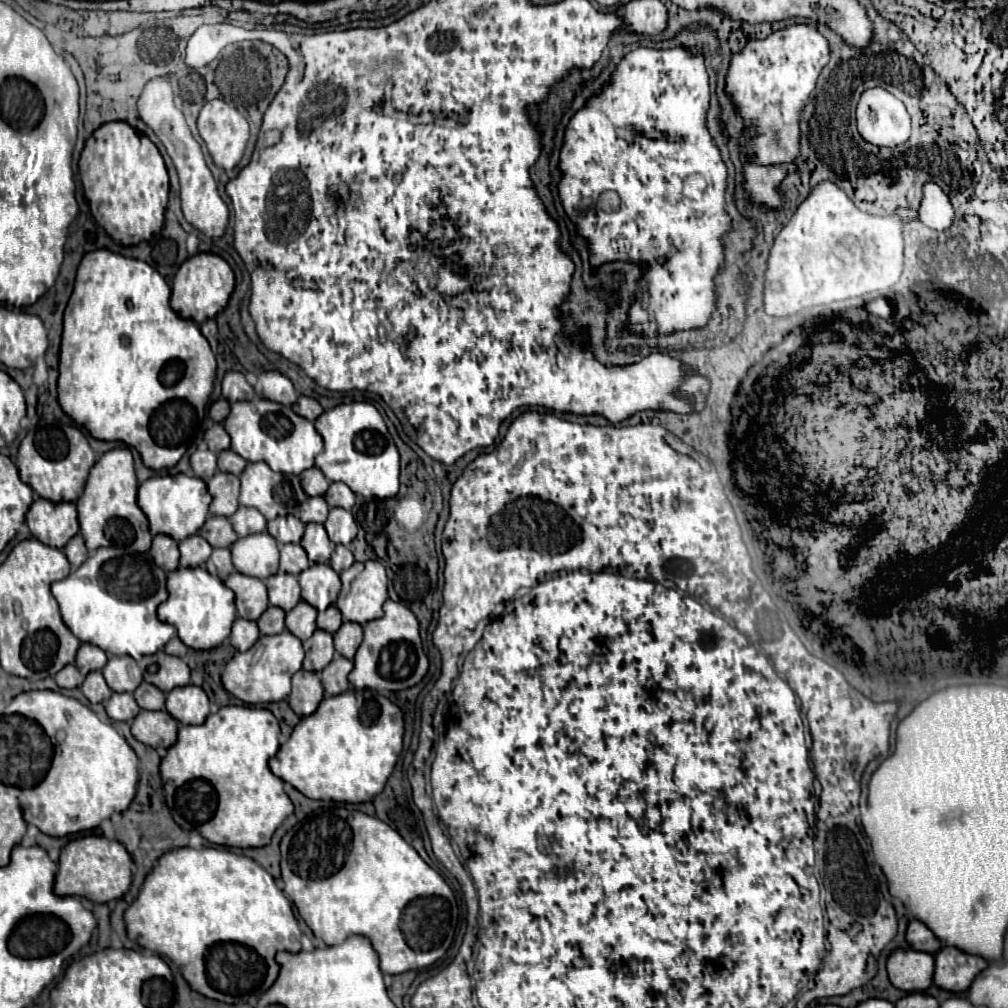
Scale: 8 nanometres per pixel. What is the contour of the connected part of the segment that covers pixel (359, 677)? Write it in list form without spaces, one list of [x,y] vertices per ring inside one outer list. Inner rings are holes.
[[[387,600],[385,606],[385,616],[379,620],[371,620],[363,626],[363,642],[355,654],[355,668],[349,674],[349,682],[355,690],[391,690],[399,692],[405,688],[411,688],[421,682],[421,678],[427,674],[429,662],[423,652],[421,636],[419,636],[419,622],[413,616],[413,612],[393,600]]]

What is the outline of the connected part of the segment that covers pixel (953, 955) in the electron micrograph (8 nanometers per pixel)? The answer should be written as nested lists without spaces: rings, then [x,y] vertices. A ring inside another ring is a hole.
[[[943,946],[935,954],[933,982],[947,992],[965,992],[971,986],[973,978],[985,968],[985,958],[961,952],[953,946]]]

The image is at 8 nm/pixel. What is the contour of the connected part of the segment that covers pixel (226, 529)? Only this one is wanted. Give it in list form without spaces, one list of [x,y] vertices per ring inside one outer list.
[[[209,516],[205,526],[199,530],[199,534],[213,546],[213,548],[229,548],[235,540],[237,534],[231,528],[227,518],[221,516]]]

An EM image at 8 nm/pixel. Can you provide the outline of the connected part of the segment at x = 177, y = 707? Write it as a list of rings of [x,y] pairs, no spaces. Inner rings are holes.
[[[181,686],[167,694],[167,712],[179,724],[201,724],[209,714],[207,694],[199,686]]]

